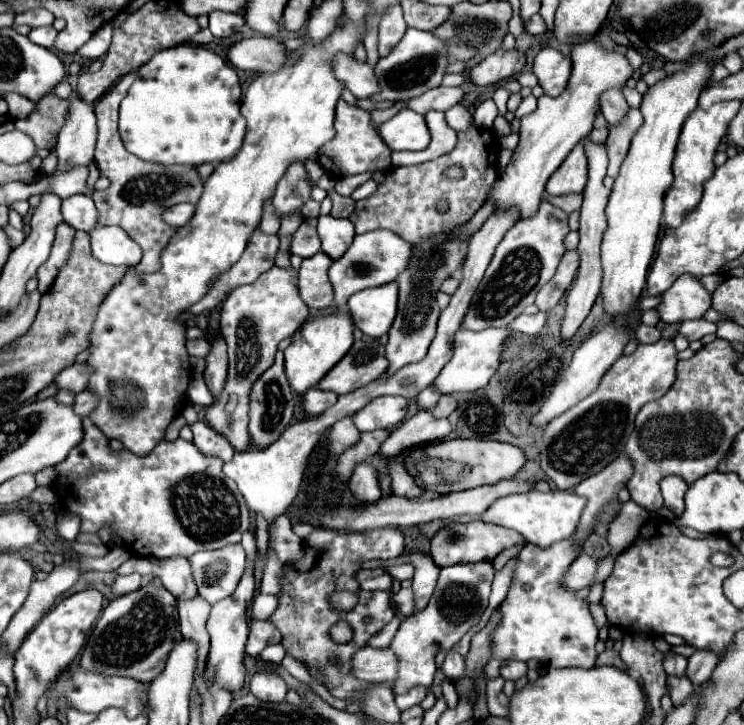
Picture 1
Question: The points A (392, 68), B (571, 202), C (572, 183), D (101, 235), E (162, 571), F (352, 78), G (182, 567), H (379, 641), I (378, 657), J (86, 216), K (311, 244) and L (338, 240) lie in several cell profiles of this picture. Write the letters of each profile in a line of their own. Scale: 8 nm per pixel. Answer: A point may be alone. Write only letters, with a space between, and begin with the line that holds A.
A
B
C
D
E G
F
H
I
J
K
L

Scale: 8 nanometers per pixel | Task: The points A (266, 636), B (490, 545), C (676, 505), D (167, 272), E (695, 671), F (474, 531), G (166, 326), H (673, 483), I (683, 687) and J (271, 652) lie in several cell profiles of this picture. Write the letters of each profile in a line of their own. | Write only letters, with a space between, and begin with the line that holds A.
A
B F
C H
D G
E
I
J

